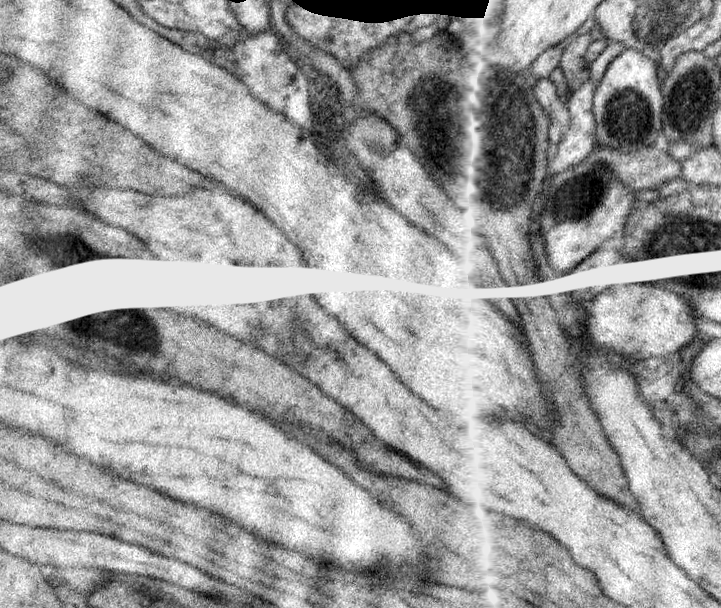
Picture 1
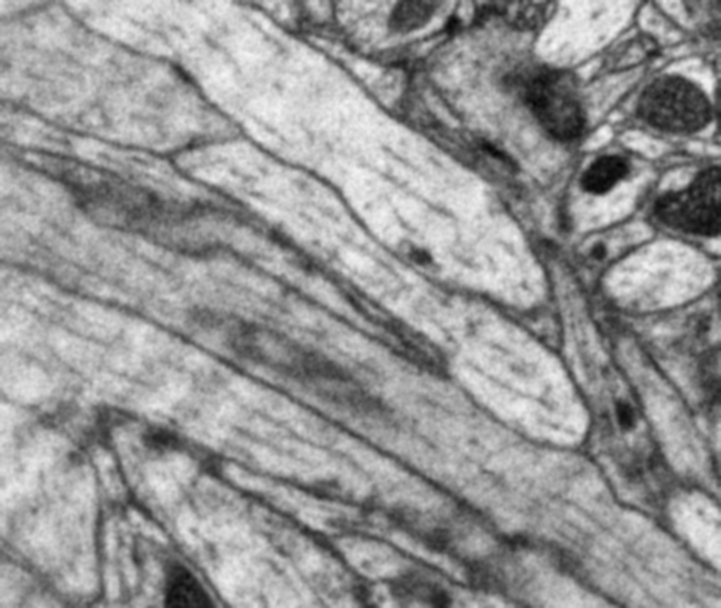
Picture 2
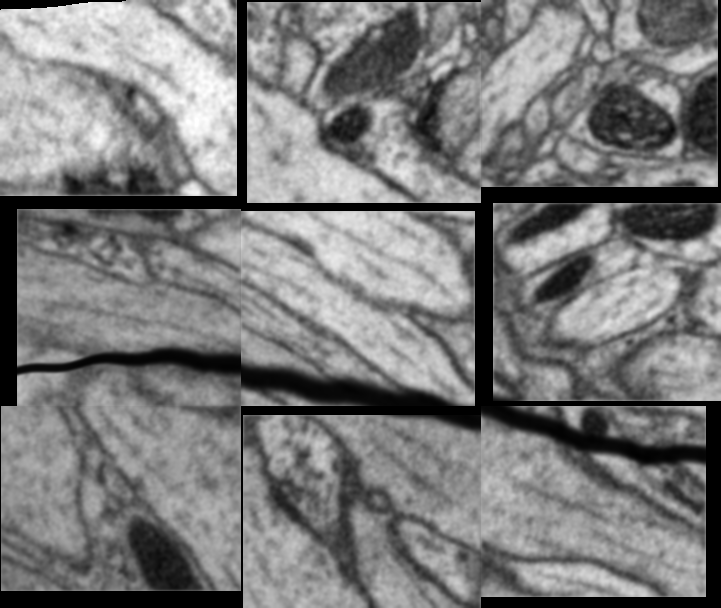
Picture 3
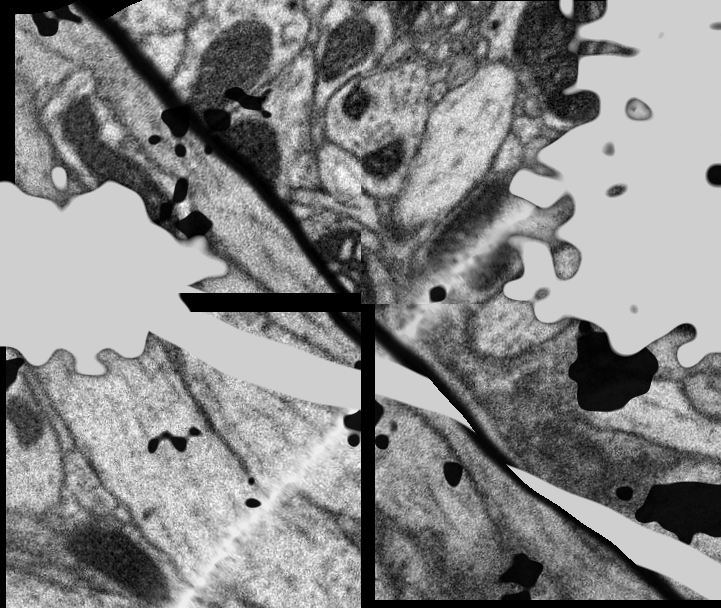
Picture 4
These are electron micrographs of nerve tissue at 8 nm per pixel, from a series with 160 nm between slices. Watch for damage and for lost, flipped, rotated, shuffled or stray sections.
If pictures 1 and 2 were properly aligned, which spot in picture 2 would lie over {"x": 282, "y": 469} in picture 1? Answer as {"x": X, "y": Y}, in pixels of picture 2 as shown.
{"x": 326, "y": 381}

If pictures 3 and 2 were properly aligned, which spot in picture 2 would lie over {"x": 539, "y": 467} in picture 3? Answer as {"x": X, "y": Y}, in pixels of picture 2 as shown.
{"x": 564, "y": 494}

